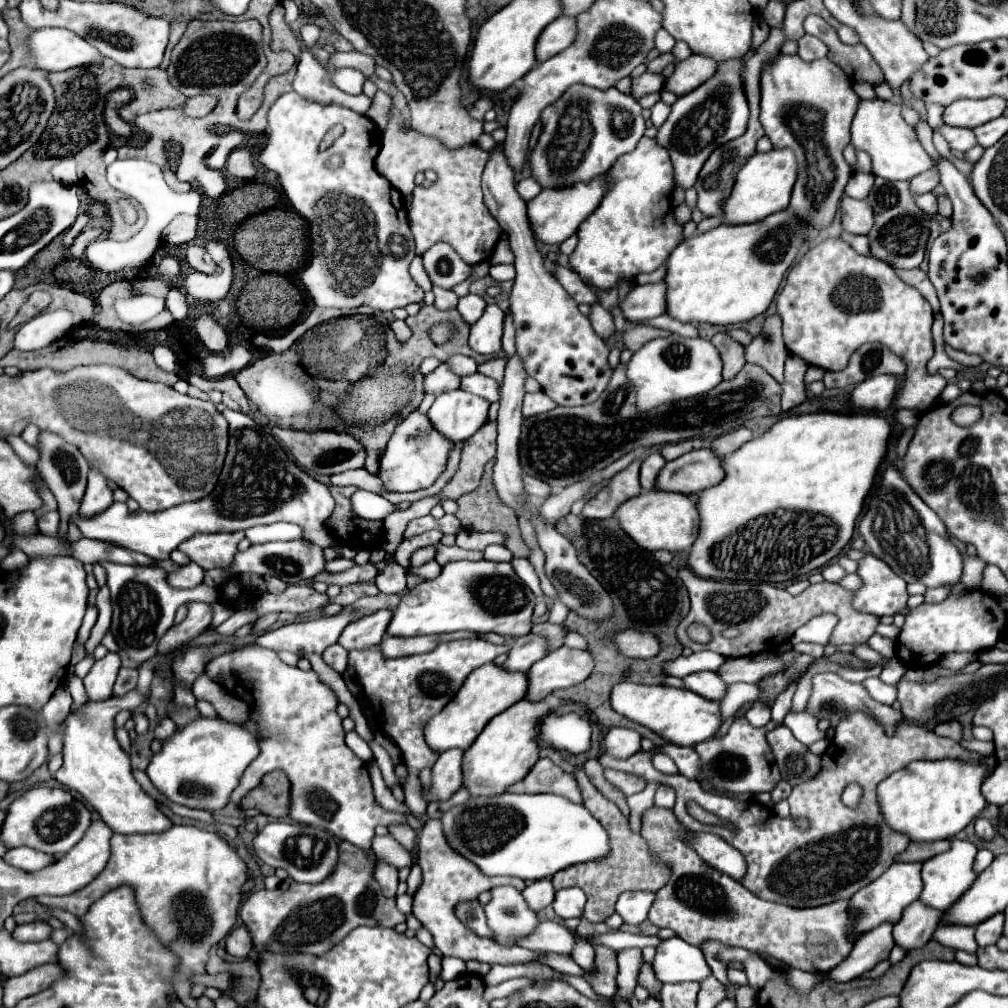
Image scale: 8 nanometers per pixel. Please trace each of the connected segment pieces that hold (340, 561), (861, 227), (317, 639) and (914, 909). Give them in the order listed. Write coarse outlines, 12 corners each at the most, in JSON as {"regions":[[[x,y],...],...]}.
{"regions":[[[337,558],[327,561],[328,572],[342,572],[356,565],[354,560]],[[842,198],[842,228],[868,234],[874,212],[866,200]],[[360,614],[286,624],[256,644],[300,658],[322,654]],[[916,900],[894,926],[896,944],[922,948],[942,912]]]}

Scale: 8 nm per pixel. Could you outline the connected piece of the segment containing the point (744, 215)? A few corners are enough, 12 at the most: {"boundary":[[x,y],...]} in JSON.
{"boundary":[[790,148],[756,152],[724,206],[728,224],[786,208],[798,162]]}

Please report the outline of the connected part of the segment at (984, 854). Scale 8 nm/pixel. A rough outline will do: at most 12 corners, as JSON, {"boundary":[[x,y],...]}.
{"boundary":[[980,850],[974,862],[978,874],[984,872],[994,854],[990,850]]}

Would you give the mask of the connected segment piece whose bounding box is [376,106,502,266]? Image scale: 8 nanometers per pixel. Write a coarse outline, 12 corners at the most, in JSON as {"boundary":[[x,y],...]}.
{"boundary":[[390,106],[376,158],[434,170],[408,220],[416,254],[446,240],[470,266],[490,260],[502,228],[482,200],[490,152],[448,150]]}

